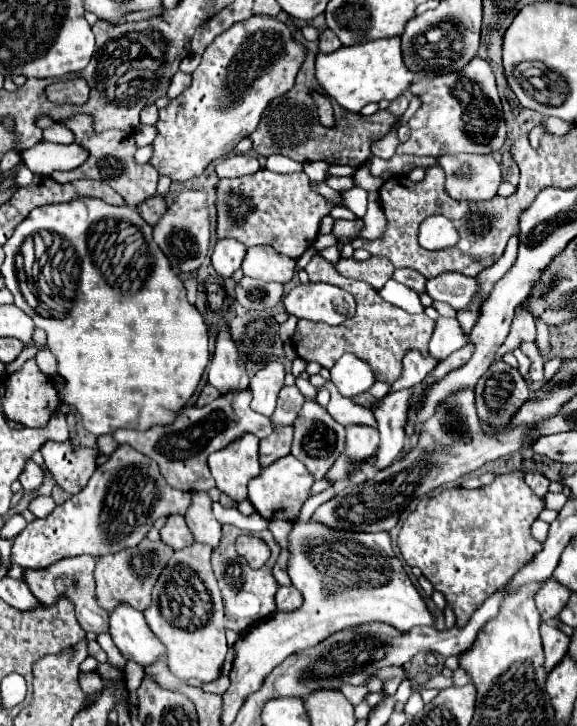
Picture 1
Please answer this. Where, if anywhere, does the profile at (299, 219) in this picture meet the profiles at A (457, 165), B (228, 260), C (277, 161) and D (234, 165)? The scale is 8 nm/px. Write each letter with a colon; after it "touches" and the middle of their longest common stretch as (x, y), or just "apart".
A: apart
B: touches (234, 239)
C: touches (282, 173)
D: touches (239, 176)

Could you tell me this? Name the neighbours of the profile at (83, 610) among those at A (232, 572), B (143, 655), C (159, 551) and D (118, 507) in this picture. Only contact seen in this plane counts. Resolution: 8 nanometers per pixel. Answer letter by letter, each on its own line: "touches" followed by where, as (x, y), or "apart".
A: apart
B: touches (108, 622)
C: touches (95, 589)
D: touches (60, 560)

